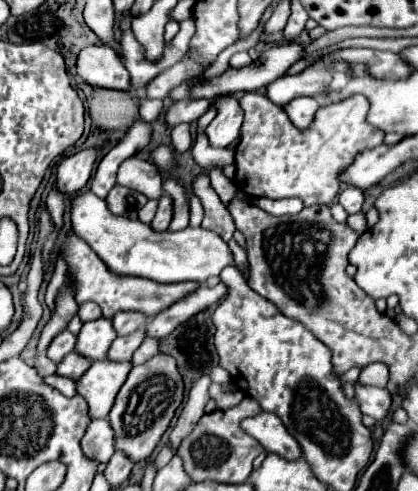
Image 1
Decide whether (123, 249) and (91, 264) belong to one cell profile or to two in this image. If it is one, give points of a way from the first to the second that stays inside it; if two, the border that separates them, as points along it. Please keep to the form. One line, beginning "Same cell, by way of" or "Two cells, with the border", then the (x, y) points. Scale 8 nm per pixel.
Two cells, with the border (71, 232), (77, 235), (77, 238), (84, 240), (113, 274), (118, 274), (122, 277), (146, 278), (161, 284), (196, 282)

